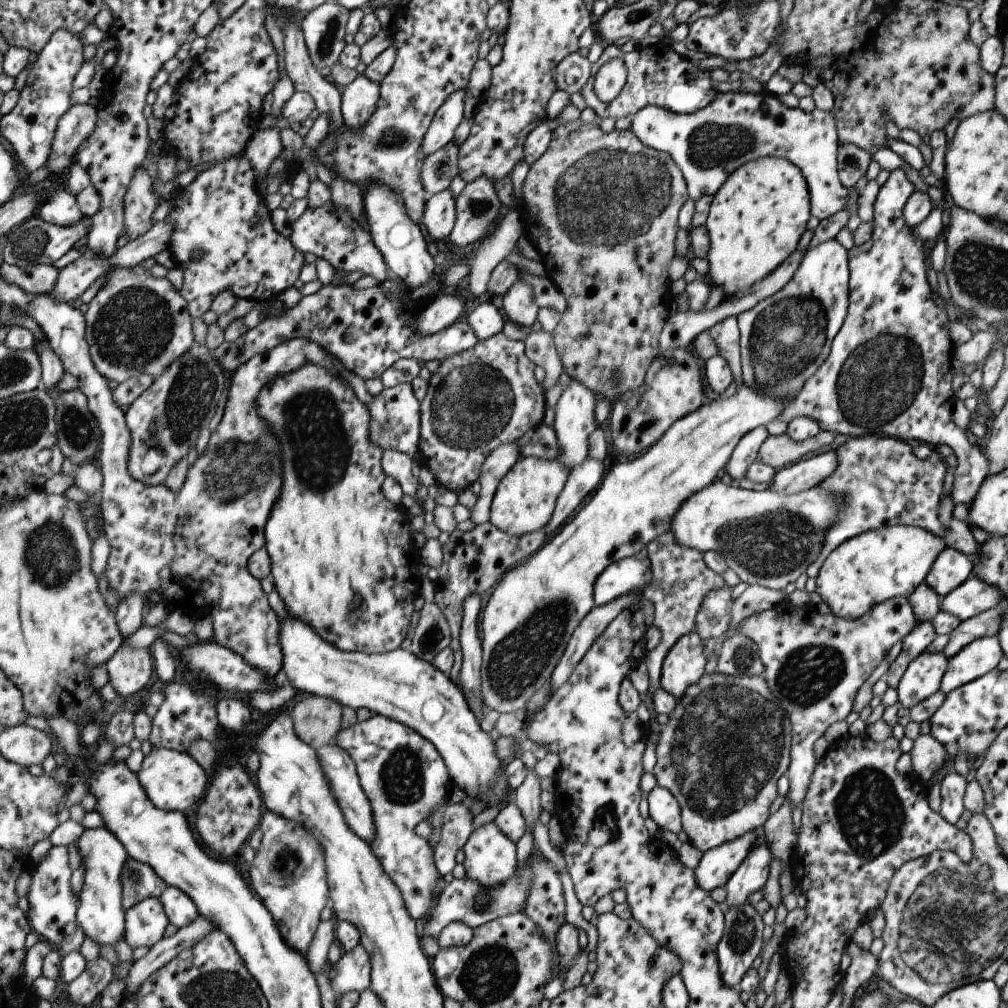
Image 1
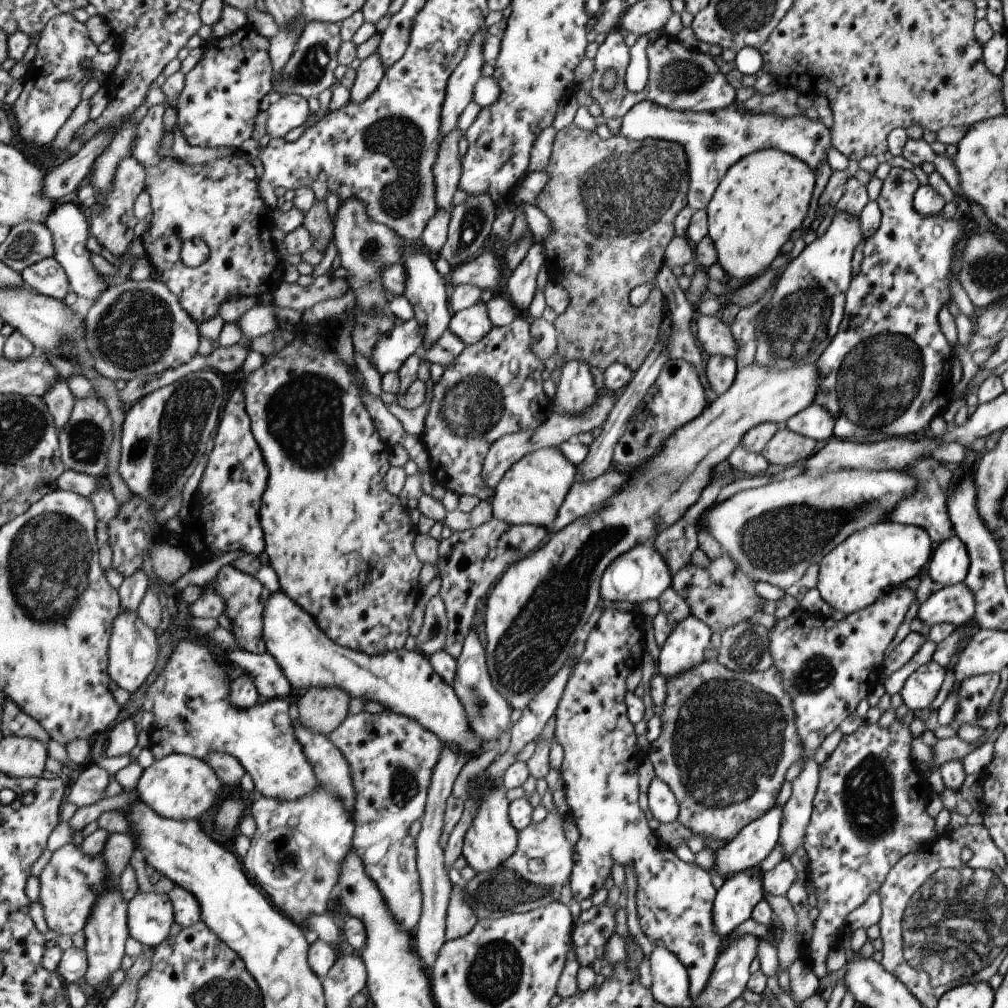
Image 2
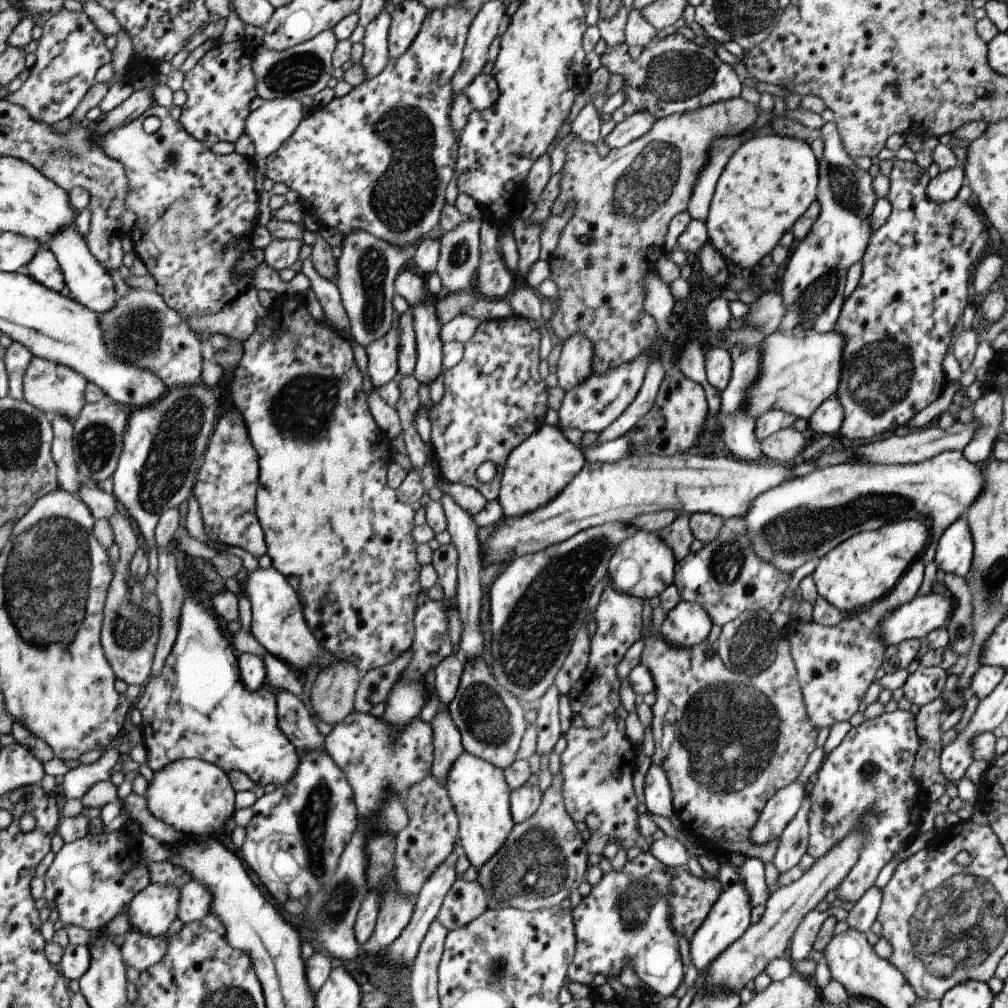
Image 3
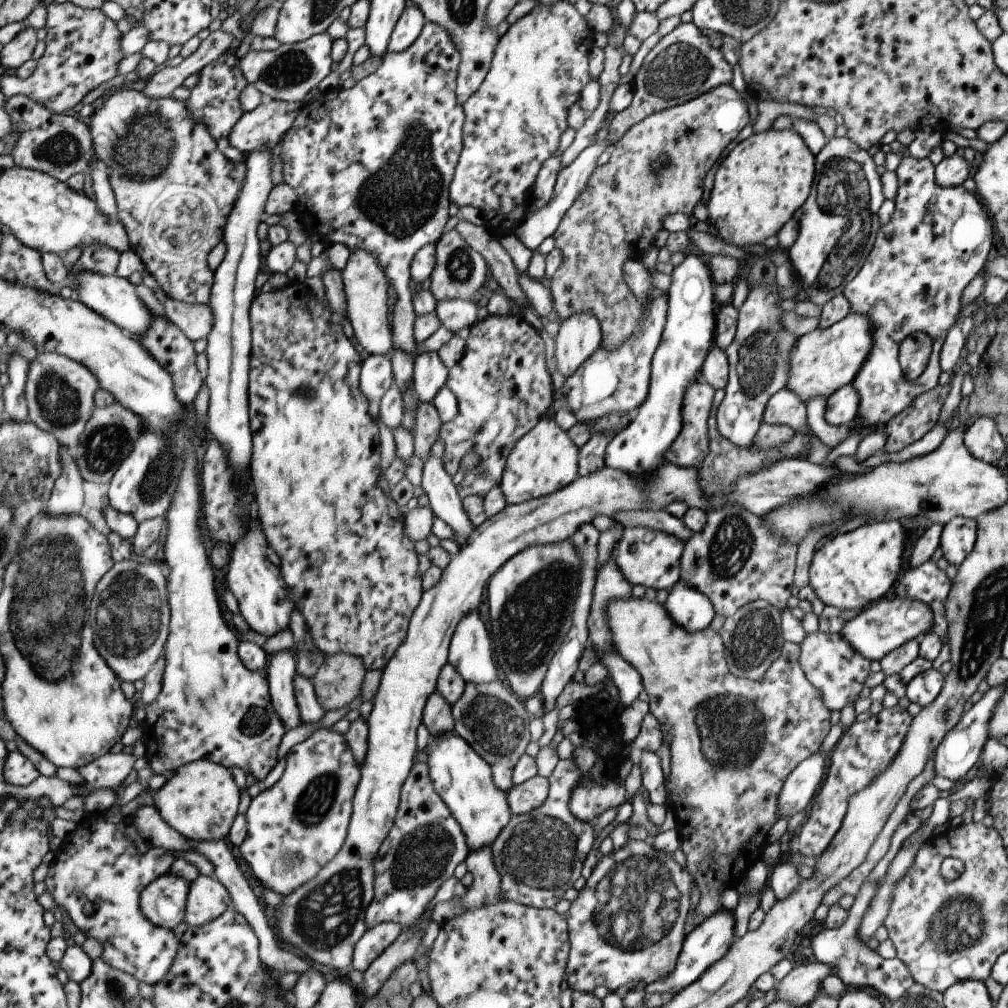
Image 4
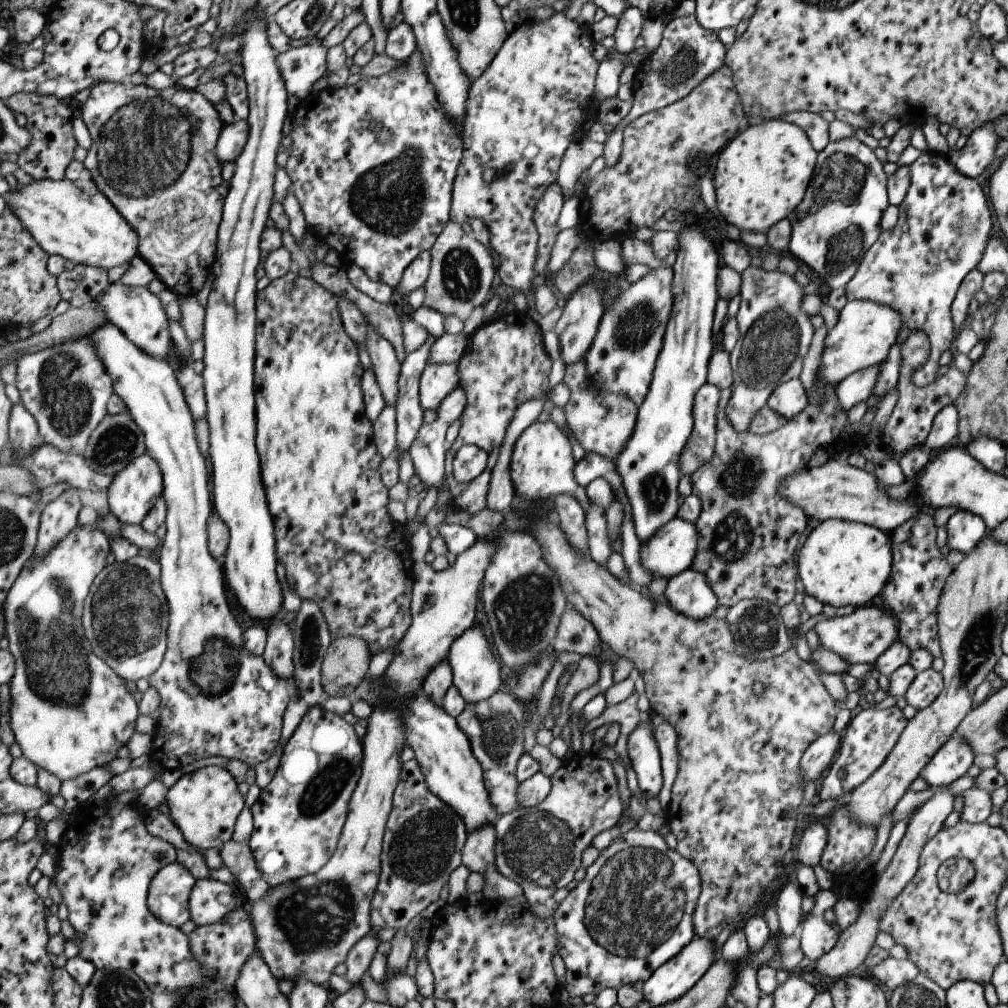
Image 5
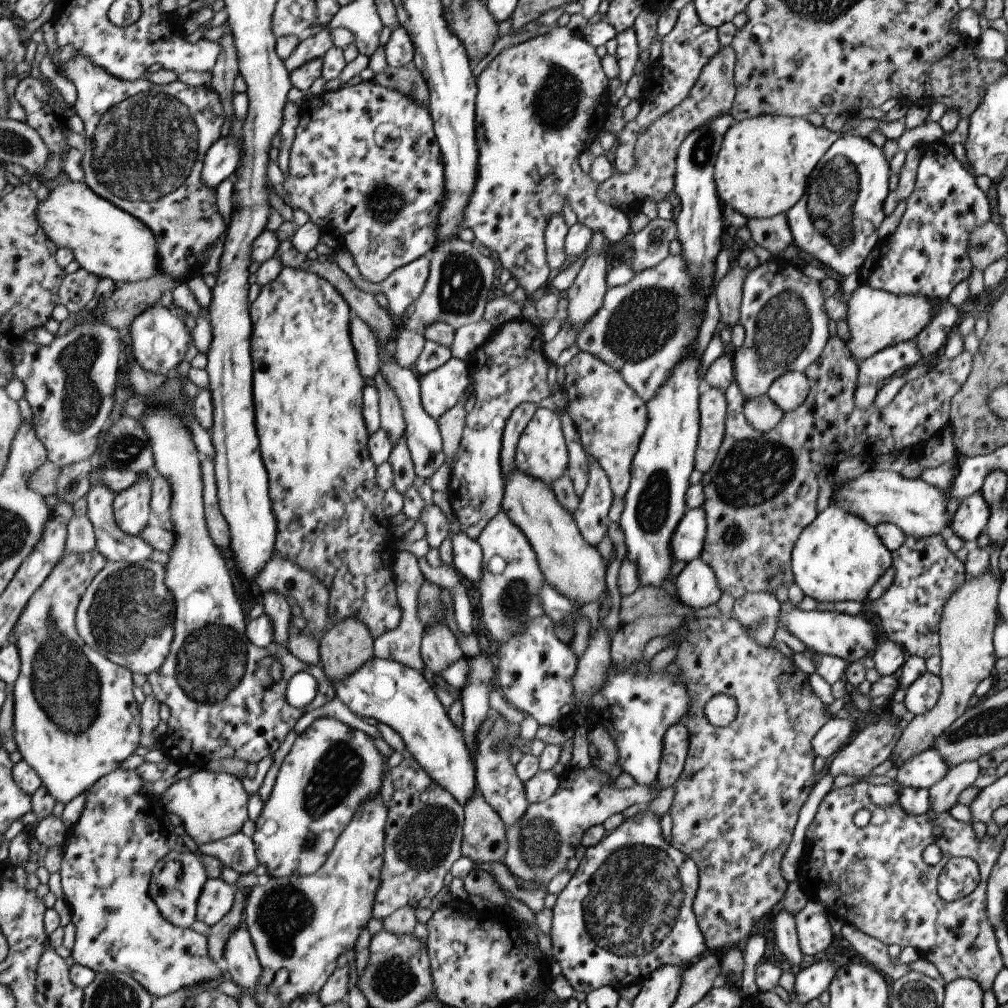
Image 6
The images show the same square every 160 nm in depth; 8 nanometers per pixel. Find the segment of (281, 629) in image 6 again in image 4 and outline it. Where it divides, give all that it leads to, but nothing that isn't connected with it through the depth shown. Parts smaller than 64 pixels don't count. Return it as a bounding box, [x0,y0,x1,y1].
[267,650,304,730]

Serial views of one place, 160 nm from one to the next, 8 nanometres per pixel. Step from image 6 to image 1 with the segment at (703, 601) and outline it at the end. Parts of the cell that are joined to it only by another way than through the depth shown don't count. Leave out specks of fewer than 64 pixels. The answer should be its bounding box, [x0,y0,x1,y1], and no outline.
[659,630,706,700]

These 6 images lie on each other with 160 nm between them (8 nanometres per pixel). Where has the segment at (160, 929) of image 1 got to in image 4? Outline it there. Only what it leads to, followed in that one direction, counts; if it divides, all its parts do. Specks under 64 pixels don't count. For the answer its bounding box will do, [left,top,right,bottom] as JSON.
[140,873,191,929]

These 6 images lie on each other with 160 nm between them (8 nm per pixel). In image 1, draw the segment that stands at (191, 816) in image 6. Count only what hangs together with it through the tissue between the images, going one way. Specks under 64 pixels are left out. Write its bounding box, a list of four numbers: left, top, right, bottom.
[138,748,210,811]

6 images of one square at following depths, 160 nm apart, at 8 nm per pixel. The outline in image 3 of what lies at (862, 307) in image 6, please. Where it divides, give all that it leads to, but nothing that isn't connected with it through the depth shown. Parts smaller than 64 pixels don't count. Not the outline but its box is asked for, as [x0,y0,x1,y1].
[742,330,844,420]

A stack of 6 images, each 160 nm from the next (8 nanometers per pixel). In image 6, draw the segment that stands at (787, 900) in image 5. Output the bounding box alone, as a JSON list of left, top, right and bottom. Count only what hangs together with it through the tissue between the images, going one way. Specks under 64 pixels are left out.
[773,909,803,966]

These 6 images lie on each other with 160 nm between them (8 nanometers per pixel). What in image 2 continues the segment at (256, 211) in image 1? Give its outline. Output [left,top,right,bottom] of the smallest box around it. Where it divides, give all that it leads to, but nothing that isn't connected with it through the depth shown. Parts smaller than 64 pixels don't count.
[132,103,287,324]

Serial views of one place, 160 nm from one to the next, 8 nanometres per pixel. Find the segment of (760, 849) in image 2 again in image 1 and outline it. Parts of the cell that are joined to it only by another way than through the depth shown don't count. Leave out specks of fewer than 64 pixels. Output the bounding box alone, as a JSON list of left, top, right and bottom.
[692,829,762,893]

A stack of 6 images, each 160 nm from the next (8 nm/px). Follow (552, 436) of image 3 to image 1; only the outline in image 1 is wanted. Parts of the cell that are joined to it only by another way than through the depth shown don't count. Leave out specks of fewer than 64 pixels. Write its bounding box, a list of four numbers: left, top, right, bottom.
[488,457,569,537]

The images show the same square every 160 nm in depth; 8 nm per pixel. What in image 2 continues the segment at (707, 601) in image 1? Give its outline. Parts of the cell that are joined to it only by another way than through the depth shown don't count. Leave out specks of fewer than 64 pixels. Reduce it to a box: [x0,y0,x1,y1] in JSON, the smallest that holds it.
[670,552,764,634]

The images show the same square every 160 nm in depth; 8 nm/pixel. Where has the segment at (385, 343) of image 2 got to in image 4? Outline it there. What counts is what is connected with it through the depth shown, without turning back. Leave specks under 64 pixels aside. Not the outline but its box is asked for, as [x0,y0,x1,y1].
[360,354,393,417]

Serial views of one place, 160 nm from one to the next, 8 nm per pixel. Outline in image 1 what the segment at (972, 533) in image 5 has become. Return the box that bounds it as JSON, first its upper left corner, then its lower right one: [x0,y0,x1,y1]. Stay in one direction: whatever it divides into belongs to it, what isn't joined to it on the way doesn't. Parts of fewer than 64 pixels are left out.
[924,547,972,598]

